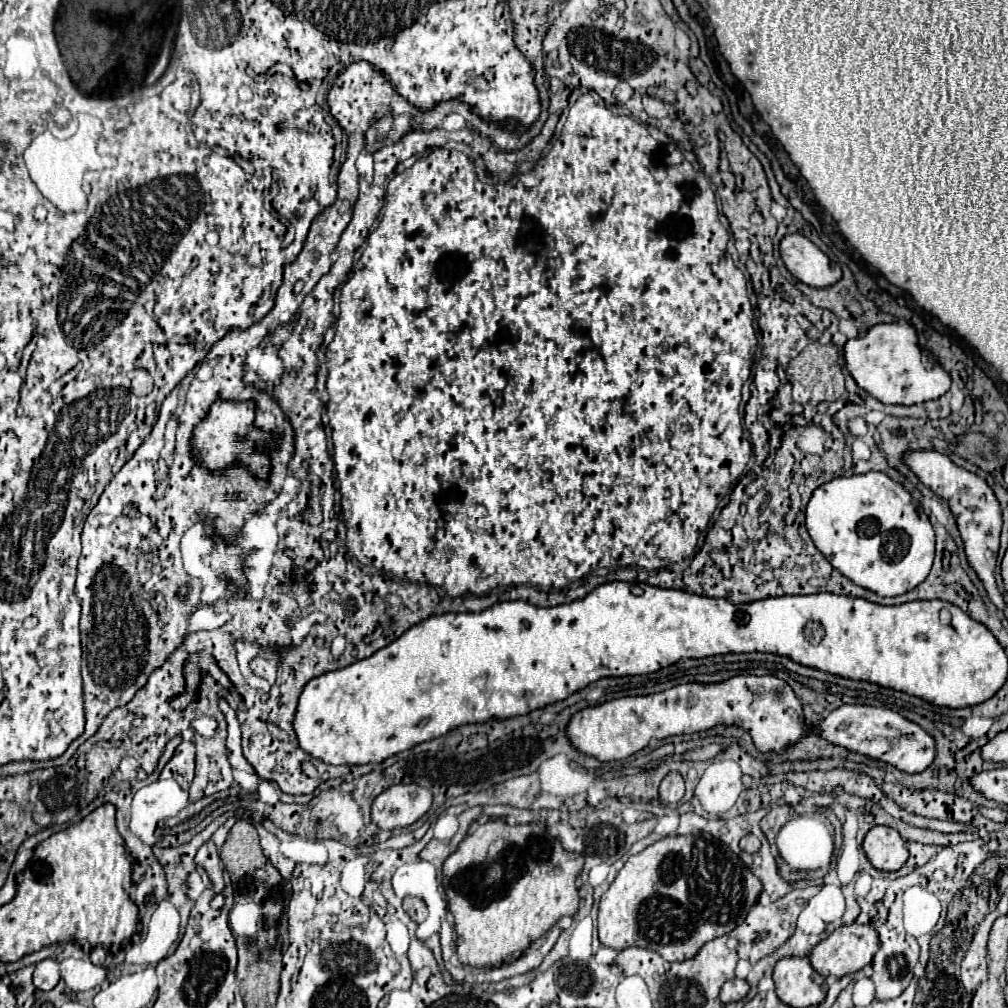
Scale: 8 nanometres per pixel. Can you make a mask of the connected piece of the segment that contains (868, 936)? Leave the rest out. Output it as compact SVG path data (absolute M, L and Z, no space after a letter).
M872 923L842 925L836 931L828 933L828 937L814 947L814 951L810 953L810 963L820 975L824 975L824 977L832 975L832 977L840 979L840 977L844 977L848 973L856 973L858 969L868 965L872 961L874 953L878 951L878 947L880 947L880 939L878 939L878 931L872 927Z

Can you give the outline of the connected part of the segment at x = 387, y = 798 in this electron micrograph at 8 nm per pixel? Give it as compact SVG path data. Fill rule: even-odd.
M392 785L372 803L372 819L382 831L408 827L416 823L432 805L432 795L426 787Z

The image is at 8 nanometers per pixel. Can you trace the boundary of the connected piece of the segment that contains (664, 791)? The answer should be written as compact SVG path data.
M670 771L660 783L660 799L664 803L678 803L684 797L684 779L680 773Z

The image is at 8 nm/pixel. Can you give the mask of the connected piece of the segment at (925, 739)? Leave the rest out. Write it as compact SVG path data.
M842 705L820 723L820 735L824 739L832 739L834 745L890 763L906 773L924 771L934 759L934 739L920 725L884 707L878 709L868 705Z

